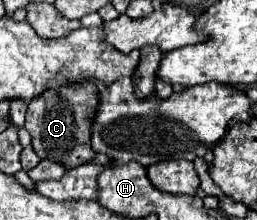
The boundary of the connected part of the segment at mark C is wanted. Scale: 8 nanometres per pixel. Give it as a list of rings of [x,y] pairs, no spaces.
[[[70,82],[56,88],[46,88],[42,94],[34,96],[26,112],[26,130],[32,136],[32,148],[42,160],[54,160],[64,168],[76,168],[90,162],[96,152],[90,144],[92,120],[100,102],[98,86],[88,82]]]

